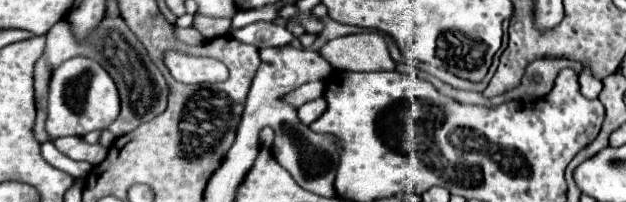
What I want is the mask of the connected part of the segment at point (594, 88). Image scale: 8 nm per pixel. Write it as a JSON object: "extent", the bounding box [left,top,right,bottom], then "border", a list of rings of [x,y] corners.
{"extent":[580,66,602,98],"border":[[[582,66],[582,72],[580,72],[580,92],[586,96],[586,98],[598,98],[602,90],[602,80],[594,78],[592,70],[588,66]]]}

